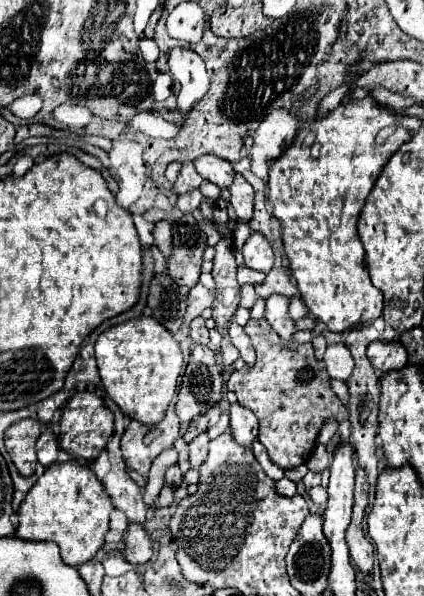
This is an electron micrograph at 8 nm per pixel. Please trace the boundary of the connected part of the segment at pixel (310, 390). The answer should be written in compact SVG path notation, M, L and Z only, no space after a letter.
M251 319L245 325L245 333L257 351L257 363L251 369L233 371L227 389L259 417L259 441L265 445L269 459L283 469L297 467L311 457L323 421L329 417L347 419L347 407L333 393L325 363L315 359L311 343L281 339L265 319Z

